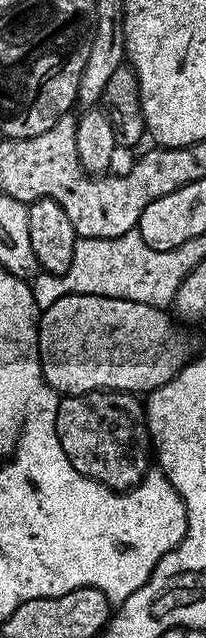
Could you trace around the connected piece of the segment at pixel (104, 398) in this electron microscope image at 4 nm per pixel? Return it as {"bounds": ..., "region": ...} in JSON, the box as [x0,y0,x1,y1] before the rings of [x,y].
{"bounds":[57,391,151,491],"region":[[[88,391],[82,395],[64,396],[57,405],[57,436],[59,445],[63,445],[63,453],[67,453],[67,461],[71,461],[71,465],[75,465],[75,469],[79,473],[83,473],[88,479],[94,479],[107,485],[113,491],[129,491],[131,488],[139,486],[151,466],[151,440],[149,427],[145,423],[145,408],[142,400],[136,394],[128,391]]]}

